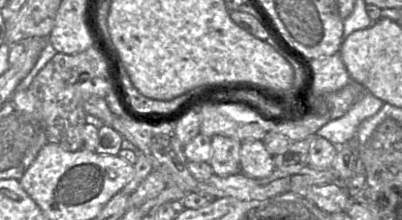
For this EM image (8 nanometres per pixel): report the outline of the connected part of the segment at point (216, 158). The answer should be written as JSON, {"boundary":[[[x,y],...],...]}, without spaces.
{"boundary":[[[215,135],[211,138],[211,157],[208,163],[213,174],[229,176],[240,173],[241,143],[230,137]]]}

